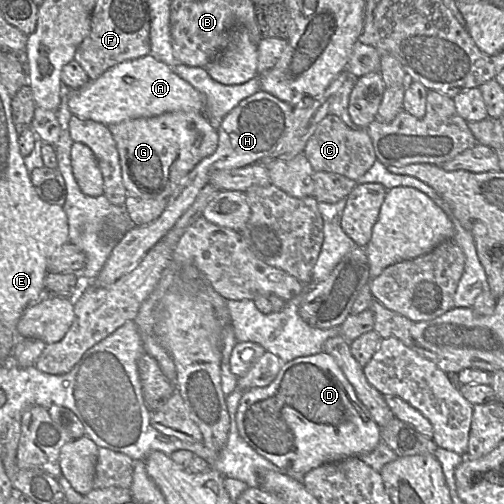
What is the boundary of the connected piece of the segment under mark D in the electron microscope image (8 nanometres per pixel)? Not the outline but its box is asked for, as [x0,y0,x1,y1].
[236,351,381,478]

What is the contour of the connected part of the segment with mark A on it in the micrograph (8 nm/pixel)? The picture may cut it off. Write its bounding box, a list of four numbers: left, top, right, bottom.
[68,55,205,126]

